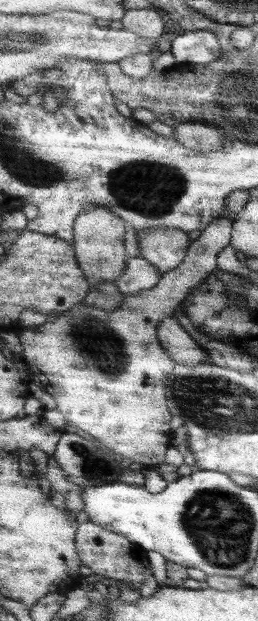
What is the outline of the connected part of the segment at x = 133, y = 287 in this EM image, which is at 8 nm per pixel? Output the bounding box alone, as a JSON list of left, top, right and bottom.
[115,257,163,295]

